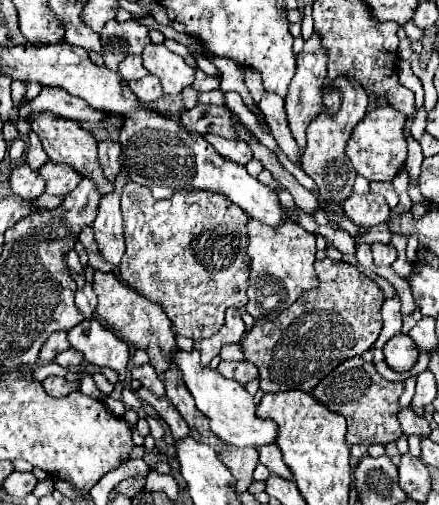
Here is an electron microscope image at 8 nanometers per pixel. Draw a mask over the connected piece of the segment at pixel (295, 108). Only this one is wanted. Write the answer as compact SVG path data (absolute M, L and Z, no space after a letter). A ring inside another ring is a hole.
M313 34L303 50L297 54L297 72L289 84L287 96L285 96L285 112L287 112L287 122L289 122L289 130L299 146L299 150L305 148L305 130L311 124L313 118L319 116L319 112L323 110L323 102L321 102L321 94L323 94L323 80L327 74L327 60L325 60L325 52L321 48L321 40L319 34Z

